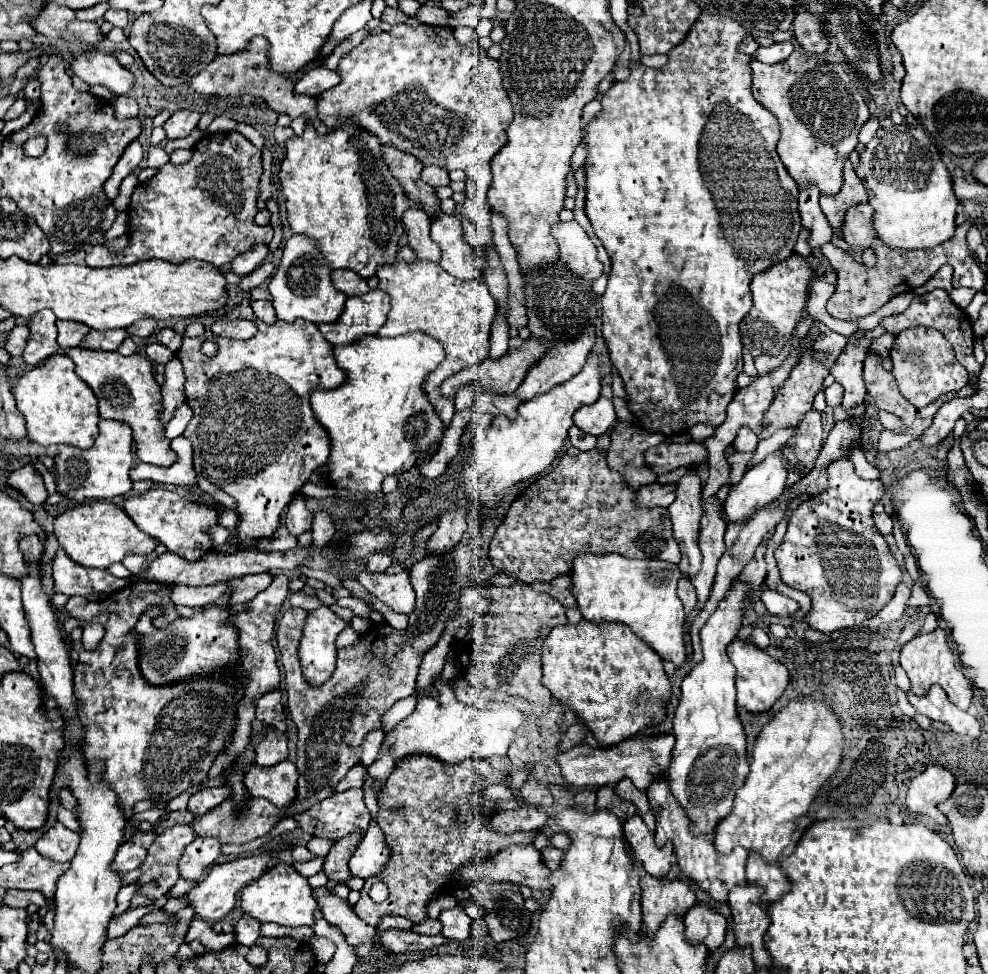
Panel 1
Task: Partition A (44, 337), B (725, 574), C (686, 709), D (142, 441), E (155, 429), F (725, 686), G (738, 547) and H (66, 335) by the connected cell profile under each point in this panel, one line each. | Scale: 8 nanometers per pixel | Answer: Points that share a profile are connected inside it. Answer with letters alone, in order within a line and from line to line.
A
B G
C F
D E
H

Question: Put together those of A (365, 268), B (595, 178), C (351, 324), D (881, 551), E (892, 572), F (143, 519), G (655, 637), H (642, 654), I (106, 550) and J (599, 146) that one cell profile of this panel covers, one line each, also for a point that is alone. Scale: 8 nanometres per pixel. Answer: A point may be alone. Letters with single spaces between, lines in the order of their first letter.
A
B J
C
D E
F
G
H
I

